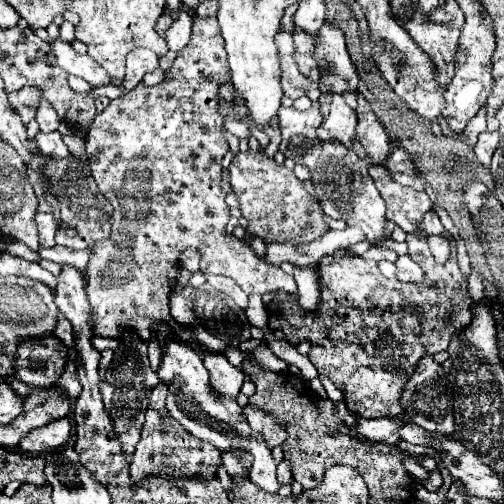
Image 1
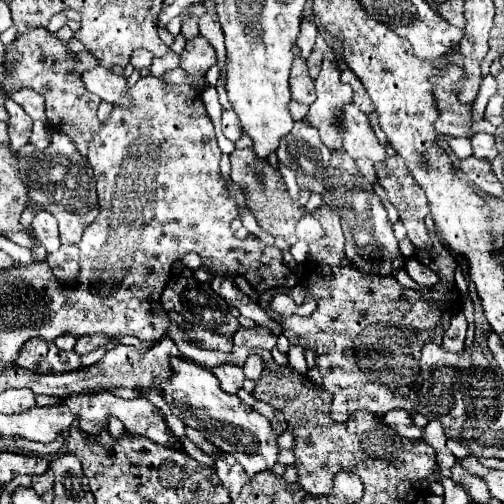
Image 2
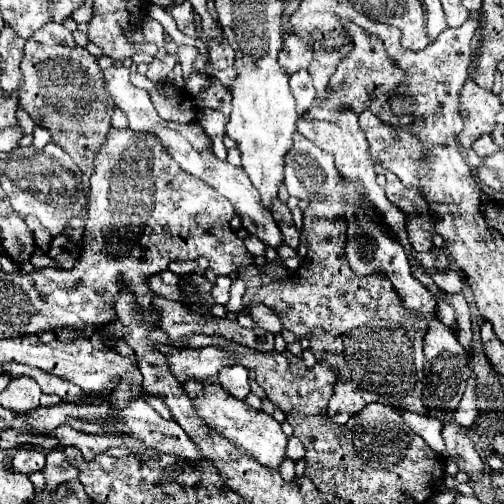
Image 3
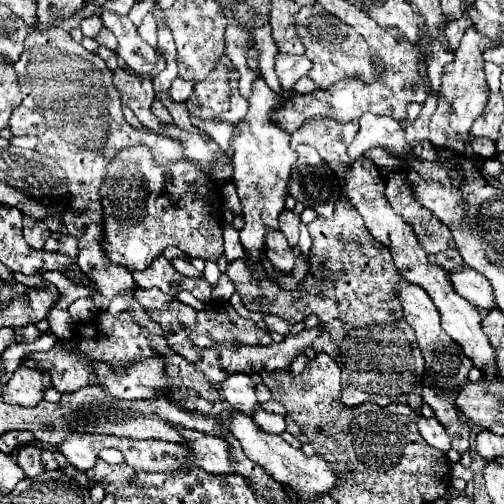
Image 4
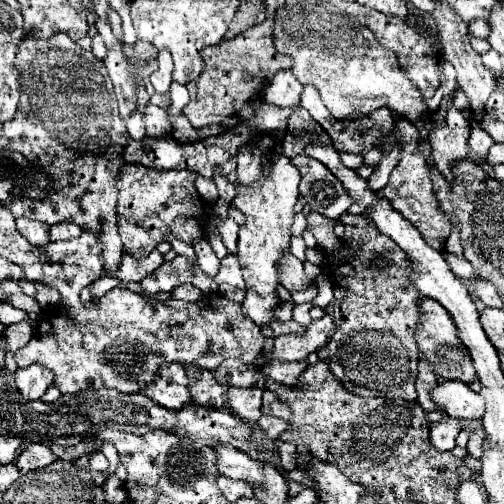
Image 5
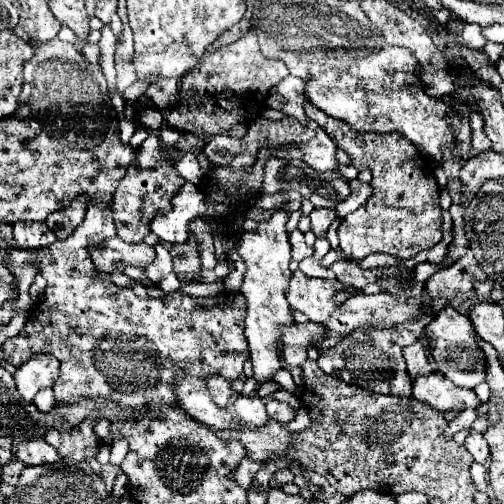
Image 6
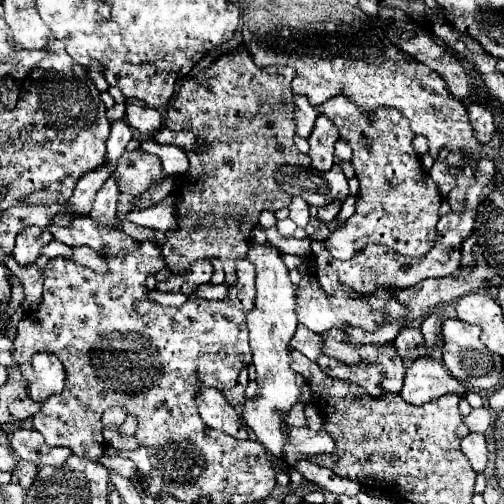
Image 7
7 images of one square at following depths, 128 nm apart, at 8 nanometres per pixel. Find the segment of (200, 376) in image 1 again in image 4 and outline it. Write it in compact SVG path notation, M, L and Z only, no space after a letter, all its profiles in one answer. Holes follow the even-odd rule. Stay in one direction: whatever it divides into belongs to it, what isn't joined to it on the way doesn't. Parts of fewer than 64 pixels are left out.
M234 410L230 414L232 418L228 418L228 430L240 440L244 454L252 460L256 460L262 468L266 468L274 480L278 480L280 484L288 484L298 496L300 500L316 500L316 496L326 496L328 490L332 490L336 486L336 474L328 468L328 464L324 464L324 460L320 460L320 456L312 456L306 458L302 454L302 450L292 448L288 442L284 442L280 436L264 432L252 416Z

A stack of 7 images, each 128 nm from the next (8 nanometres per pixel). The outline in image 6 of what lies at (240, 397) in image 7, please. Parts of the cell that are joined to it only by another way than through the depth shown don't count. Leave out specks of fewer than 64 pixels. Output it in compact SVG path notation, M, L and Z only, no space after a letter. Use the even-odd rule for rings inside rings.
M208 376L206 378L206 386L208 392L212 396L212 400L222 406L222 404L230 404L230 400L236 400L236 392L232 390L232 386L228 384L228 380L224 380L222 376Z

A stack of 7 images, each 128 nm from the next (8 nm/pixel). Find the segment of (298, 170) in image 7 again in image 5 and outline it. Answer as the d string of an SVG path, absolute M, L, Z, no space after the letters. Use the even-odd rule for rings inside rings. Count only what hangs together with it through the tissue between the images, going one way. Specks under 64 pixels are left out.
M296 156L292 158L292 164L296 164L302 174L300 194L308 200L308 206L314 212L336 220L342 212L348 210L350 200L344 192L344 186L324 164L308 156Z

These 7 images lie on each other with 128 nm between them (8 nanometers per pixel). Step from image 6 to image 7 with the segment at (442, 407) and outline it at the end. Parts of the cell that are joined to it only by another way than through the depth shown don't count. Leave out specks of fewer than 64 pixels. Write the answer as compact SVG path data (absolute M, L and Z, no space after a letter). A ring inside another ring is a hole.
M422 358L416 360L416 364L406 368L406 378L404 378L404 388L400 396L408 404L424 404L430 400L436 400L446 394L458 394L466 396L464 384L460 384L456 378L446 372L442 364L438 364L432 358Z

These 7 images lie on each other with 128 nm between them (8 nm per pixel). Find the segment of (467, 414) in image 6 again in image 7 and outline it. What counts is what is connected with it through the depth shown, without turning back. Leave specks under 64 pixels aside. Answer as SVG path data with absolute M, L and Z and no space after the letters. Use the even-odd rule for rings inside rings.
M488 406L474 408L468 416L464 416L462 422L468 426L470 432L487 433L492 426L492 412Z

